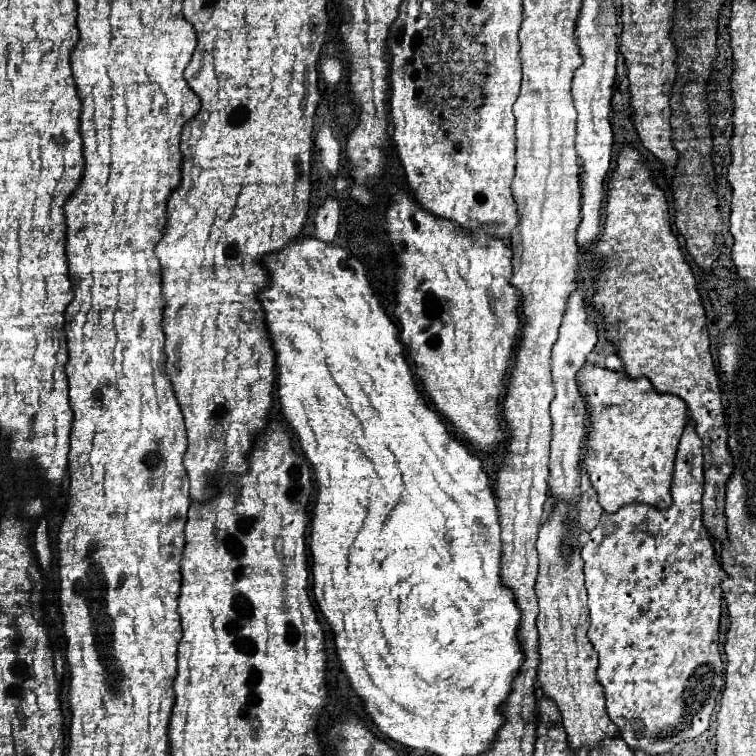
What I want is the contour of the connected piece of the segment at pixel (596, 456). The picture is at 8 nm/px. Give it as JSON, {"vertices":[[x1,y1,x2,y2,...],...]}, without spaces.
{"vertices":[[584,363,578,387,586,403,586,441,582,463,606,513,616,513,628,503,650,503,658,509,670,505,670,481,680,435,688,421,684,401,676,395,656,393,646,377,632,379,626,373]]}

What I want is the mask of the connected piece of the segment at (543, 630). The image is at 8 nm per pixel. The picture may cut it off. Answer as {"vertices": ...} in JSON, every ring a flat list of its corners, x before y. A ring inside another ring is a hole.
{"vertices":[[558,503,550,515,550,519,542,525,536,541,538,557,540,557,540,573,536,579,536,597,538,597,538,633,540,633,540,663,538,663,538,683,542,685,542,693,550,697,564,719,564,729,568,733,570,747,592,749,606,737,618,737,620,729,610,721,606,713,604,689,596,679,598,655,588,641,588,605,586,605,586,589,584,589,584,571,580,557,580,535,582,529,576,529,572,535,572,555,570,559,562,553,562,539,566,537,566,505]]}

